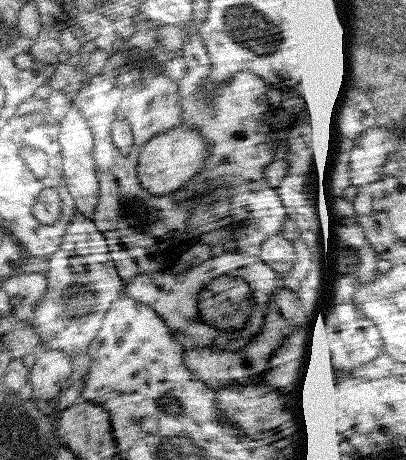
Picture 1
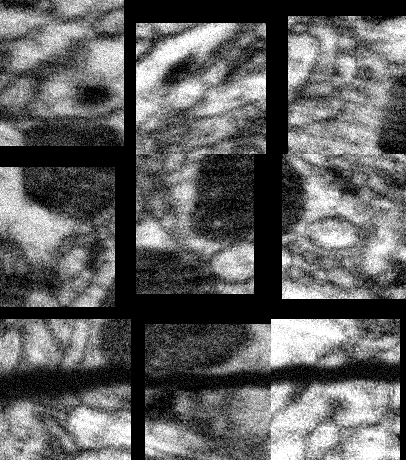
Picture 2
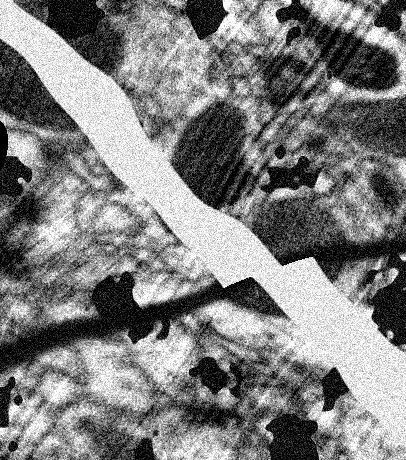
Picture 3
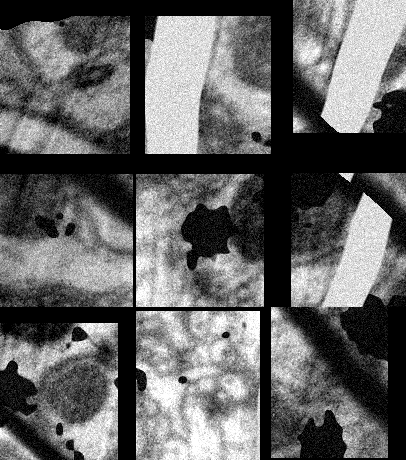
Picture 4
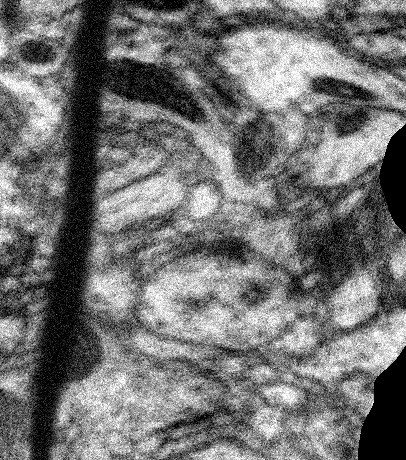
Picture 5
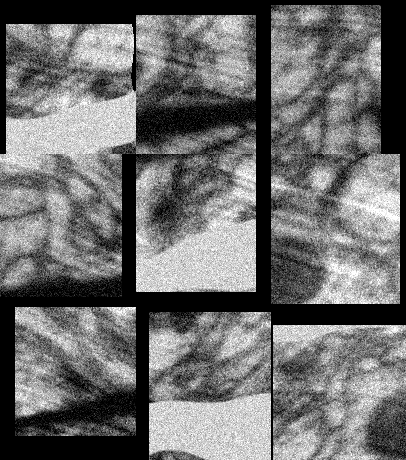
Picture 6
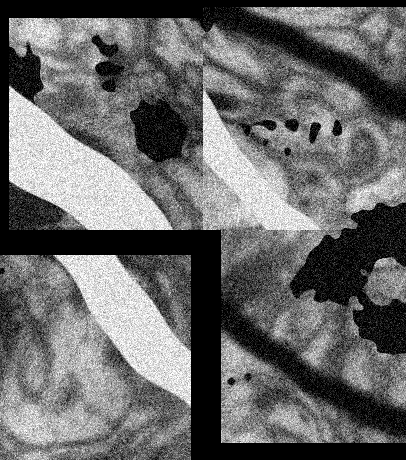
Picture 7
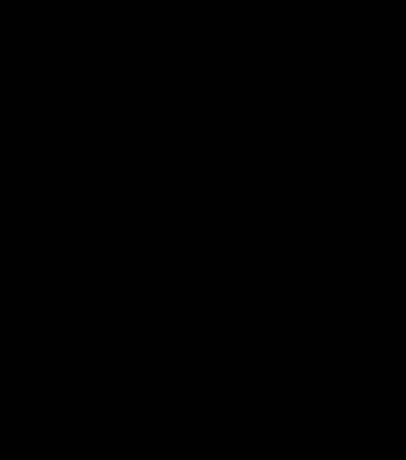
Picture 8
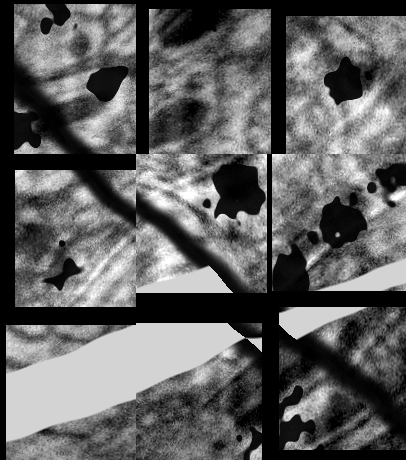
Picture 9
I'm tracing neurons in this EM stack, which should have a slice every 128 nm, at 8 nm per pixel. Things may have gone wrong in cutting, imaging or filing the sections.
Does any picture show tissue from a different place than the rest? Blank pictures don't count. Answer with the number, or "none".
1

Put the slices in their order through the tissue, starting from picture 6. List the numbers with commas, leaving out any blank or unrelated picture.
6, 7, 5, 9, 4, 3, 2

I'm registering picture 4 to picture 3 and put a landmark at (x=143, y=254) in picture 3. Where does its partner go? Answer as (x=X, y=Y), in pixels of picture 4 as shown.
(x=234, y=296)

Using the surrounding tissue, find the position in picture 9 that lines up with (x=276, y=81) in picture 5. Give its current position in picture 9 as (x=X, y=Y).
(x=76, y=121)

